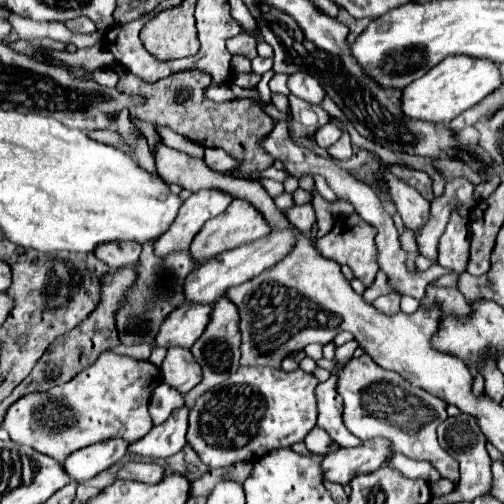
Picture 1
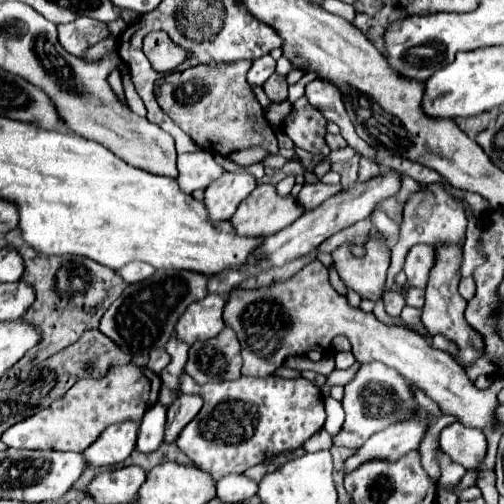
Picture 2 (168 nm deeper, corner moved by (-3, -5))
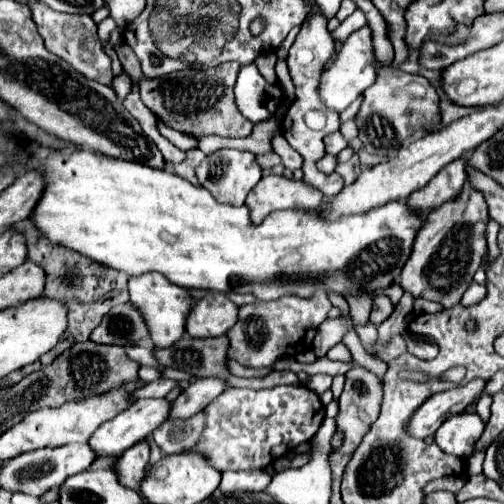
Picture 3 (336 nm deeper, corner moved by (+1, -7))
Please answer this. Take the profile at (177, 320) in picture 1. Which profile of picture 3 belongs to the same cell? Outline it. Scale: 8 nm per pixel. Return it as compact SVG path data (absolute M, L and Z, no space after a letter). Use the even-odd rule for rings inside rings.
M210 293L202 297L186 317L186 333L194 339L220 337L236 323L238 305L224 293Z

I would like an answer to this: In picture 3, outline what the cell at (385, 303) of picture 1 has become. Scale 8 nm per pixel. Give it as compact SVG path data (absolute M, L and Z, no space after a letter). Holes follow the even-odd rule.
M378 293L378 295L374 297L374 307L372 307L370 319L372 319L376 325L380 325L384 319L388 319L388 317L390 317L390 313L392 313L392 311L394 311L392 301L390 301L384 293Z

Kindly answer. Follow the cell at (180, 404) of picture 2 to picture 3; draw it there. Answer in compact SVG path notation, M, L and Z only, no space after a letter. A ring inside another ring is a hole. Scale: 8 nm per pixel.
M196 379L188 391L182 391L178 399L170 405L168 419L190 419L198 411L202 411L220 391L224 391L224 383L220 379Z

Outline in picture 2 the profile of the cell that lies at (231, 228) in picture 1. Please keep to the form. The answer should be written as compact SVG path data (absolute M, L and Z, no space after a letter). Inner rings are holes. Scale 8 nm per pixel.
M266 183L266 185L258 185L240 203L238 211L230 221L234 223L238 235L268 237L292 225L302 213L304 207L298 205L292 193L278 195L276 187L272 183Z

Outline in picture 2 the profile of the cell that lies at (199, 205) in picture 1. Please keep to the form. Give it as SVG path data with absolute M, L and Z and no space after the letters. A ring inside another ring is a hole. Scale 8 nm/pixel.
M224 171L222 177L212 181L206 189L204 203L212 221L224 221L234 215L240 201L244 201L254 189L256 179L246 171Z

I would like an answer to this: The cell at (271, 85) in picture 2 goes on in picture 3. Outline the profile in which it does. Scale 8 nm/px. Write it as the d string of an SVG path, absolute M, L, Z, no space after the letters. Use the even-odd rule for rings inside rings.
M274 51L262 53L262 55L256 59L256 65L258 65L258 71L262 73L262 77L264 77L268 83L278 83L278 75L276 75L276 71L274 71L274 65L276 65L276 53L274 53Z

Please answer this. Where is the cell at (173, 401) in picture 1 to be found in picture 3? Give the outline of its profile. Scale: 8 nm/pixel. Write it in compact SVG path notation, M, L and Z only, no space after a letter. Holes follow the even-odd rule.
M146 439L132 445L128 451L124 451L116 463L116 471L120 475L120 481L140 493L140 481L144 479L148 471L148 459L150 459L150 443Z

